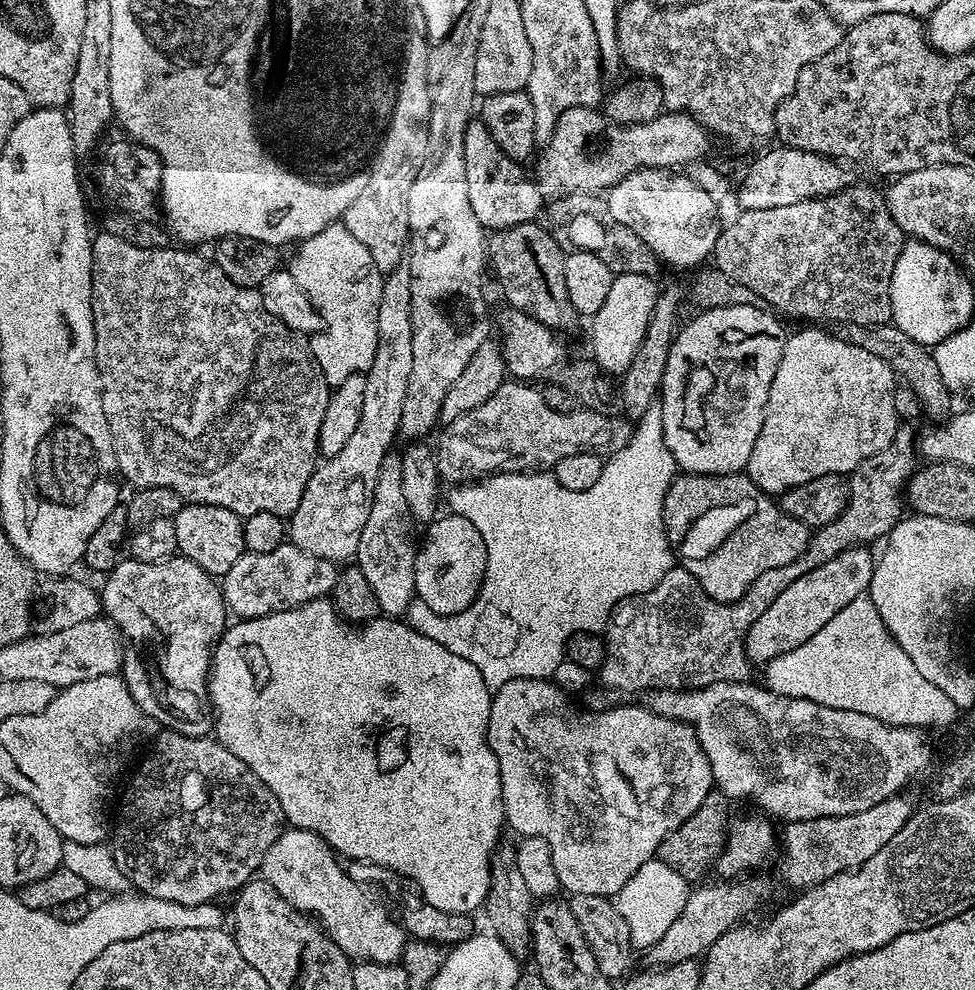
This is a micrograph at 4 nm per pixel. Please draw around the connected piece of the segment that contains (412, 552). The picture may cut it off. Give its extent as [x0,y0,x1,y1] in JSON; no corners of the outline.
[354,454,418,618]

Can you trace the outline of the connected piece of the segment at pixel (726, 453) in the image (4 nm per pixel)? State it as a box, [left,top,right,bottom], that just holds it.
[658,306,786,476]

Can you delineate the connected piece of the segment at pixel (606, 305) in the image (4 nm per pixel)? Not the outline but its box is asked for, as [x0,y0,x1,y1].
[591,286,657,374]

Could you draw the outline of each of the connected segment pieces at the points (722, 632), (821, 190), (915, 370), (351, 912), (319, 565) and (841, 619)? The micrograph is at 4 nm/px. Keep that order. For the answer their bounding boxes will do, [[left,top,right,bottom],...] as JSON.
[[598,426,918,692],[736,146,854,212],[834,322,954,422],[259,827,410,964],[220,542,338,619],[766,594,958,728]]

